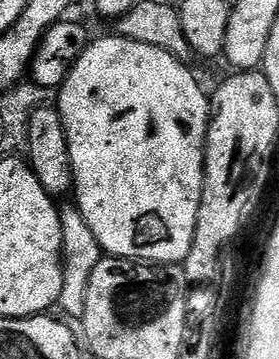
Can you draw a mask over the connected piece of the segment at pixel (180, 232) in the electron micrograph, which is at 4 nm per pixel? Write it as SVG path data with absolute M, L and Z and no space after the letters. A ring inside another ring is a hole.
M111 35L102 37L99 41L98 38L91 40L86 46L84 55L76 59L68 79L57 94L59 97L56 108L64 119L64 131L68 135L68 155L72 155L74 172L72 197L78 210L84 215L88 227L92 227L92 235L96 235L103 254L156 265L176 265L186 260L196 235L196 219L200 215L200 199L206 178L206 136L210 130L212 112L211 98L202 90L201 83L194 78L190 68L189 64L168 55L168 51L160 51L160 47L148 47L148 43L136 43L127 37Z

